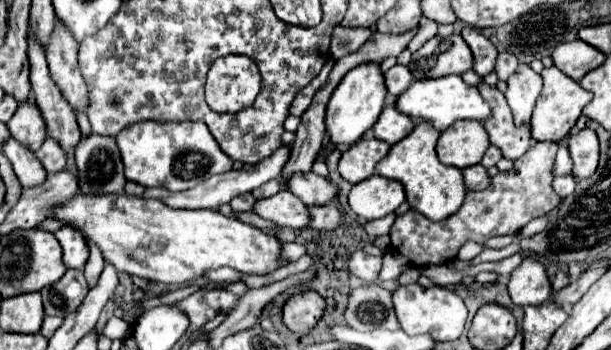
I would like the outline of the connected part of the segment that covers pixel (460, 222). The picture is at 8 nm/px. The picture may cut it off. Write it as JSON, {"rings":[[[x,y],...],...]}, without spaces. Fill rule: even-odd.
{"rings":[[[535,143],[521,159],[515,161],[511,171],[495,175],[491,187],[487,187],[485,191],[467,191],[461,209],[445,221],[433,223],[421,213],[409,209],[405,215],[399,215],[391,227],[389,237],[393,251],[401,253],[415,267],[443,265],[453,261],[459,247],[467,241],[485,243],[487,239],[497,235],[519,235],[531,219],[553,211],[561,201],[561,197],[557,197],[551,187],[555,155],[557,143]]]}

